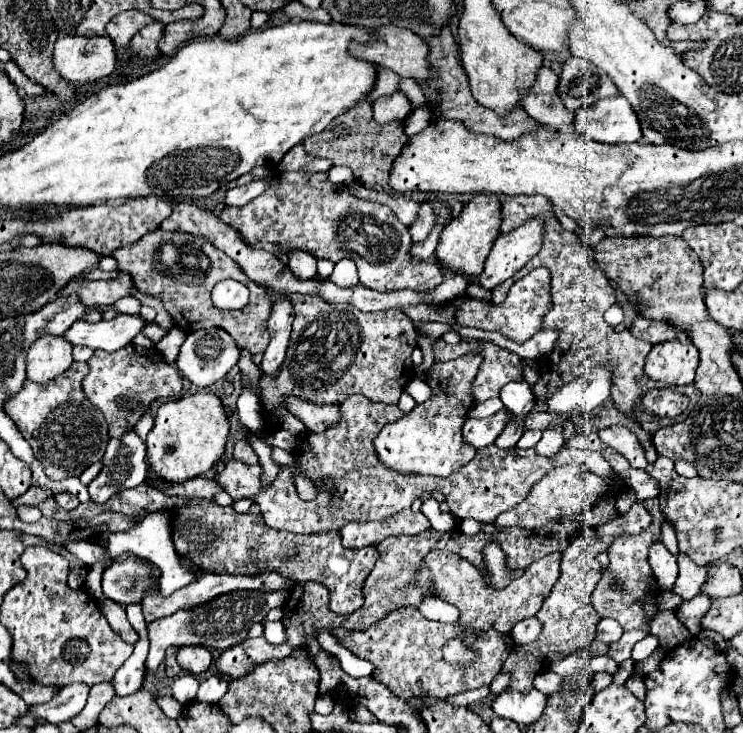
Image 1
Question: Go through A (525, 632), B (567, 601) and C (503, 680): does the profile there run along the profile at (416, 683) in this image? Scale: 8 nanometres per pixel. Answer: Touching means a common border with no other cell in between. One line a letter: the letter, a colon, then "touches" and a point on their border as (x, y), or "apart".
A: touches (512, 640)
B: touches (507, 657)
C: touches (496, 675)

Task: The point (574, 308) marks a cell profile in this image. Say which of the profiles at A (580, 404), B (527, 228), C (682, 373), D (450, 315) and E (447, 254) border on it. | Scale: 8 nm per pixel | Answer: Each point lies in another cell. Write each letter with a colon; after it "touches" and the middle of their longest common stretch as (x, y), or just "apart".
A: touches (584, 375)
B: touches (540, 245)
C: touches (644, 371)
D: touches (549, 290)
E: touches (501, 214)

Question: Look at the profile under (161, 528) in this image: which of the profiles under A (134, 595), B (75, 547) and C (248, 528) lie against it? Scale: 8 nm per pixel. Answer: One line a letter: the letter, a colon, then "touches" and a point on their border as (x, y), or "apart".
A: touches (147, 560)
B: touches (100, 546)
C: touches (169, 527)

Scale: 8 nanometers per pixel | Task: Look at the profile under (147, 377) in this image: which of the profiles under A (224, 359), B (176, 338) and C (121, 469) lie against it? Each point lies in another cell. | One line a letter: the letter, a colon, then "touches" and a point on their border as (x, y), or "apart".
A: touches (178, 369)
B: touches (164, 357)
C: touches (122, 433)

